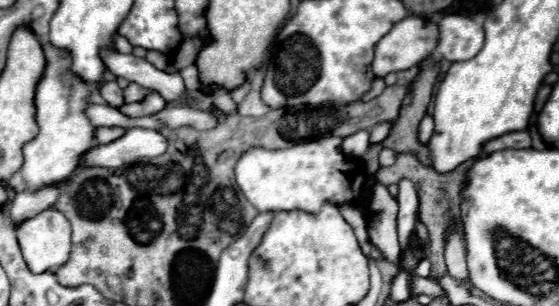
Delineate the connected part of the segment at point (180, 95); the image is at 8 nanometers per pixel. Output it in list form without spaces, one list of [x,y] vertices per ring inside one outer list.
[[[102,51],[102,57],[108,71],[112,71],[116,77],[124,77],[146,89],[158,91],[166,101],[180,101],[186,97],[186,85],[180,73],[160,71],[144,59],[122,55],[118,51]]]

